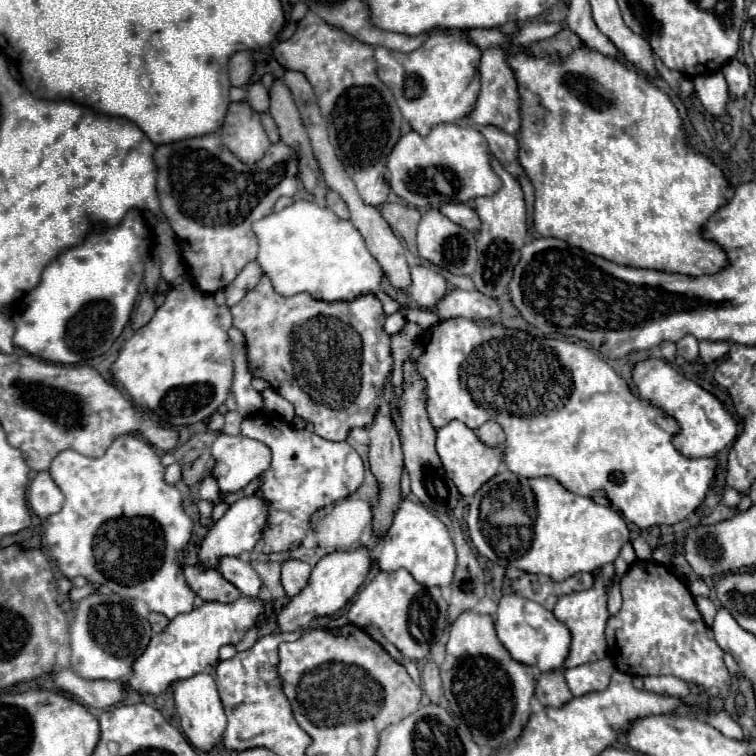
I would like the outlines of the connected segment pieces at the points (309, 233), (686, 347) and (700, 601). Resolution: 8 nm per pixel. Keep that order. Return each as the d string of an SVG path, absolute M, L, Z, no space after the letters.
M296 201L290 207L278 213L270 213L264 219L256 221L252 229L260 241L256 261L260 263L262 271L272 279L274 289L284 297L308 293L316 299L334 303L334 301L352 301L364 293L376 295L380 289L384 271L380 269L378 261L368 253L360 231L352 225L350 219L336 217L336 213L332 213L328 207L320 207L312 201Z
M690 335L682 337L682 339L676 343L676 347L678 347L678 355L684 357L686 361L694 363L694 361L698 359L698 341L696 341L696 337L690 337Z
M696 597L696 607L698 607L698 611L700 611L700 615L702 615L704 623L706 623L706 627L710 627L712 619L716 615L716 605L708 597Z

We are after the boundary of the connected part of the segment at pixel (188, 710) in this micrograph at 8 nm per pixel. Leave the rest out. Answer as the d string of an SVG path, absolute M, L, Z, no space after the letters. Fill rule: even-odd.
M198 673L198 675L190 677L190 679L176 681L174 701L176 701L176 709L180 713L180 719L182 719L184 735L188 737L188 741L196 749L212 751L216 745L222 743L222 735L224 735L224 729L226 729L226 715L224 715L224 707L222 707L222 701L218 697L212 675Z

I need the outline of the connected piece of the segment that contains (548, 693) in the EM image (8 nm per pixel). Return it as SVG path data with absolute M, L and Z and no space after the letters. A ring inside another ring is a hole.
M560 669L542 673L536 683L536 697L544 707L560 707L564 701L570 701L572 693L564 681L564 673Z

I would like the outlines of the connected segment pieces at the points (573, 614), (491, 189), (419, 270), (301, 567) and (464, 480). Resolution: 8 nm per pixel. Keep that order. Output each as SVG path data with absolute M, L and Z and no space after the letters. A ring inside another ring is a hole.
M608 563L600 569L600 575L594 581L594 587L588 591L578 591L572 595L562 597L556 607L554 607L554 615L560 623L564 623L570 633L572 633L572 645L570 645L570 653L562 665L562 669L572 669L576 665L584 665L588 661L594 661L598 657L604 657L608 653L606 649L606 639L604 639L604 629L606 629L606 621L608 621L608 611L606 611L606 585L612 579L616 567L614 563Z
M444 123L436 125L428 137L422 137L416 131L410 131L400 137L400 141L394 145L392 153L388 155L388 171L390 171L390 189L404 199L406 203L418 207L418 209L430 209L440 207L442 203L466 203L470 199L492 195L500 187L498 175L490 167L490 149L484 141L484 135L464 123Z
M416 265L410 269L412 285L410 295L422 309L434 309L436 301L446 293L446 279L428 265Z
M288 559L282 563L282 585L284 585L288 597L294 597L296 593L300 593L306 587L310 571L312 571L312 567L298 559Z
M450 421L448 425L440 427L436 431L436 451L442 459L444 471L448 473L448 477L454 481L456 489L464 495L470 497L474 495L488 479L492 479L498 471L498 465L502 463L502 447L486 447L472 429L468 429L464 423L460 421Z

